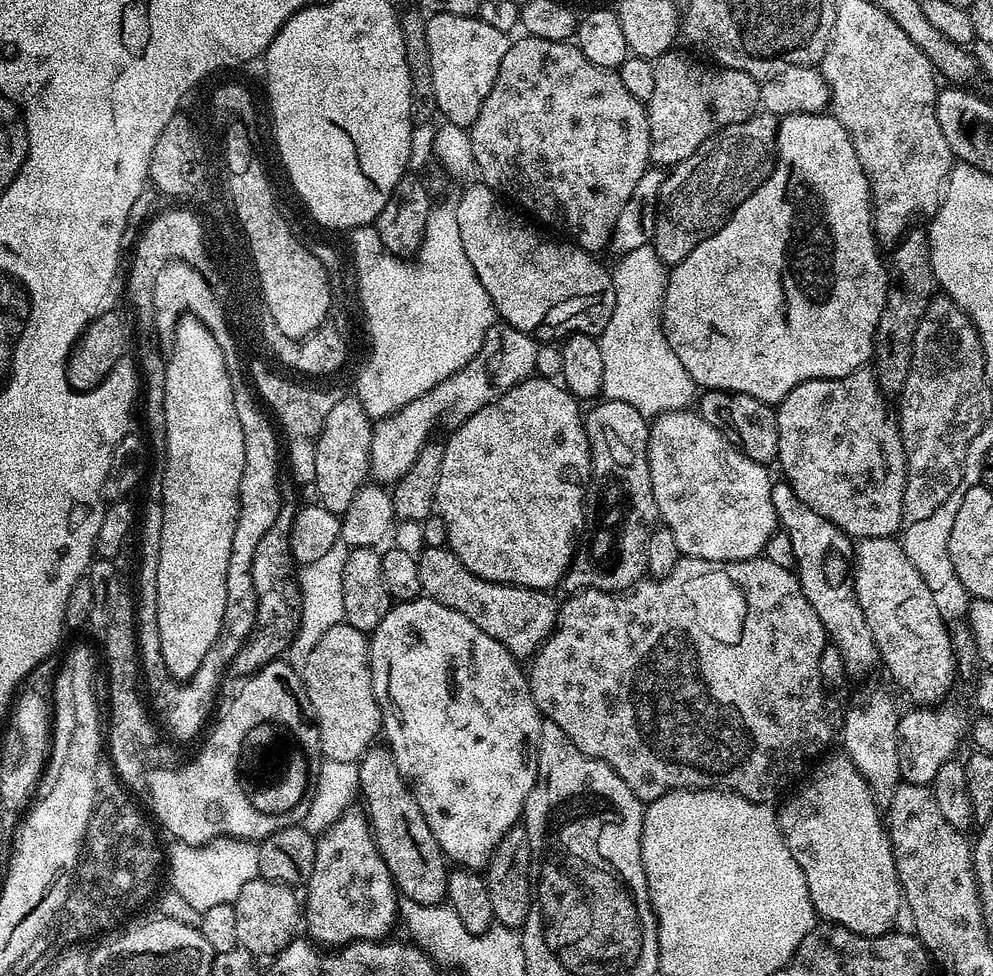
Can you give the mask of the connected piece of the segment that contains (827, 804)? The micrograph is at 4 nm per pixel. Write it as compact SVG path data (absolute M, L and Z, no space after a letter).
M839 755L826 759L805 777L797 787L798 792L779 808L777 820L791 856L798 862L807 880L812 906L817 915L829 923L840 924L863 936L883 936L893 929L898 912L902 910L896 860L868 783L847 755Z

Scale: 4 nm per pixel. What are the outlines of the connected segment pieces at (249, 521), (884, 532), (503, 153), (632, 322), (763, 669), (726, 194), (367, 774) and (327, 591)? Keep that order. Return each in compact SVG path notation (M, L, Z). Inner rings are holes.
M239 382L236 389L236 404L240 404L240 420L244 420L242 432L244 434L244 459L245 461L260 462L260 469L256 472L252 471L251 467L246 466L242 472L242 478L238 485L239 500L238 500L238 515L236 517L236 529L234 530L234 542L228 551L228 565L226 566L226 594L228 595L228 609L222 618L222 631L220 638L216 642L220 646L220 652L216 652L216 656L212 656L212 664L224 664L224 660L232 660L238 654L238 650L244 647L245 640L252 634L253 628L256 626L256 587L254 586L254 578L252 577L252 562L254 554L258 550L263 533L244 532L247 528L260 528L259 530L267 530L274 522L277 512L280 509L276 505L275 499L271 498L272 481L271 475L275 471L272 469L272 450L265 446L266 442L270 442L270 432L273 431L273 423L270 421L270 416L267 411L258 403L257 397L254 395L253 389L246 386L246 383Z
M865 366L833 380L807 380L775 405L778 418L778 454L783 479L822 518L834 522L853 538L895 537L901 531L906 490L906 454L895 415L888 413L875 371Z
M527 34L521 35L521 37L517 44L515 41L509 47L506 58L502 58L498 78L478 114L478 118L471 126L472 159L478 172L480 168L481 174L484 175L481 176L483 183L496 189L497 193L503 194L509 201L517 200L517 202L512 202L519 205L525 213L533 212L533 214L528 214L535 217L537 221L545 220L546 223L561 228L565 232L563 235L575 241L585 252L599 253L599 248L607 249L609 247L612 233L616 231L618 218L622 214L626 202L630 202L630 198L634 194L634 186L638 186L642 174L647 172L650 167L652 140L645 101L639 100L625 86L619 71L603 68L594 62L590 62L590 58L586 58L586 54L582 54L582 50L575 43L563 40L547 40L546 38L538 38Z
M656 300L656 304L615 302L610 322L598 338L604 358L603 395L635 406L646 418L655 418L664 412L685 411L693 405L698 394L698 385L690 378L689 371L665 336L663 316L656 316L656 312L664 314L664 303L660 300ZM620 308L628 312L624 320L620 320Z
M681 555L678 566L674 566L674 570L670 570L670 574L662 580L645 578L623 594L588 586L568 598L560 605L560 616L556 619L552 635L531 657L532 699L547 719L558 722L558 726L566 730L570 742L574 742L582 754L611 766L641 802L657 800L667 792L682 788L719 788L721 792L745 796L755 804L771 805L772 799L783 788L793 783L792 788L809 771L808 763L823 750L828 740L827 730L820 728L824 700L816 696L816 688L812 683L818 680L822 650L826 647L826 633L818 614L814 614L814 606L810 606L802 590L799 575L793 569L777 566L775 562L763 558L718 562ZM703 692L708 695L709 704L700 701Z
M757 111L740 124L718 129L667 173L656 213L654 247L661 262L674 266L705 238L715 234L728 217L776 168L777 117Z
M373 746L358 761L359 791L368 803L366 815L372 826L380 853L386 862L399 895L422 904L439 904L448 894L449 861L434 838L434 830L426 822L414 794L408 789L394 762L391 752L384 746Z
M343 543L330 546L322 558L315 562L303 565L298 572L298 583L300 585L300 625L296 636L292 639L292 645L288 647L286 656L289 661L303 662L318 646L318 638L330 630L330 626L345 623L343 606L343 570L349 549Z

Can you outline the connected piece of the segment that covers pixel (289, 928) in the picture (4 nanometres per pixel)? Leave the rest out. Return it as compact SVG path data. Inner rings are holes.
M257 878L246 882L242 890L238 890L234 901L236 917L238 918L239 947L245 948L257 958L275 957L290 941L297 939L296 927L302 924L302 900L299 895L292 893L289 885L279 880Z

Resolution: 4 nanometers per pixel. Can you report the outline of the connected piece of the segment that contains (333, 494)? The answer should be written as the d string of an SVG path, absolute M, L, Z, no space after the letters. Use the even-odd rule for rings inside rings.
M348 394L337 399L334 410L326 414L324 429L320 432L316 447L316 483L319 503L331 512L342 514L350 506L357 492L370 476L370 442L372 441L373 417L364 409L358 398Z

